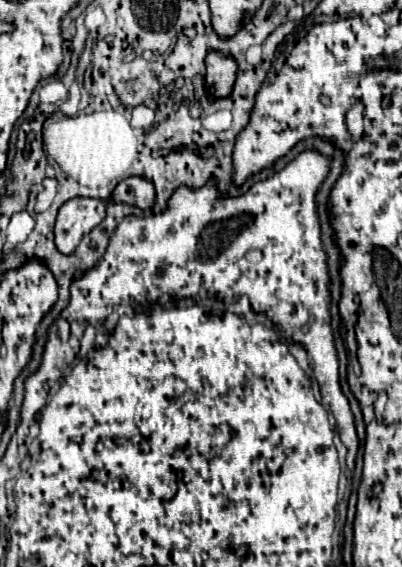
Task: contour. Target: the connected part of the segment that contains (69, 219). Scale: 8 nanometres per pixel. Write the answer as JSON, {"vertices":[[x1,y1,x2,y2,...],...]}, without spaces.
{"vertices":[[72,198,58,210,54,236,56,248,62,254,72,254,80,240,104,220,106,204,96,198]]}

